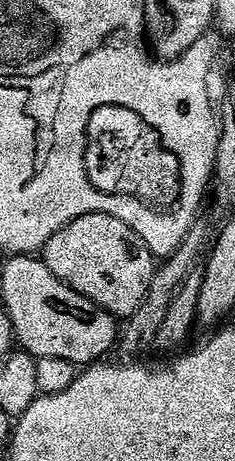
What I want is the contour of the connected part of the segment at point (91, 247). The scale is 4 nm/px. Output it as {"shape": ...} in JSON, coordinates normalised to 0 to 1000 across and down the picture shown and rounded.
{"shape":[[[357,458],[272,497],[221,510],[200,534],[174,544],[174,564],[200,573],[209,588],[226,588],[226,597],[243,597],[251,610],[272,610],[311,631],[451,670],[494,692],[570,688],[634,640],[634,623],[668,590],[668,566],[660,575],[660,557],[643,551],[647,534],[604,523],[545,482],[540,488],[515,473],[485,471],[472,462]]]}

